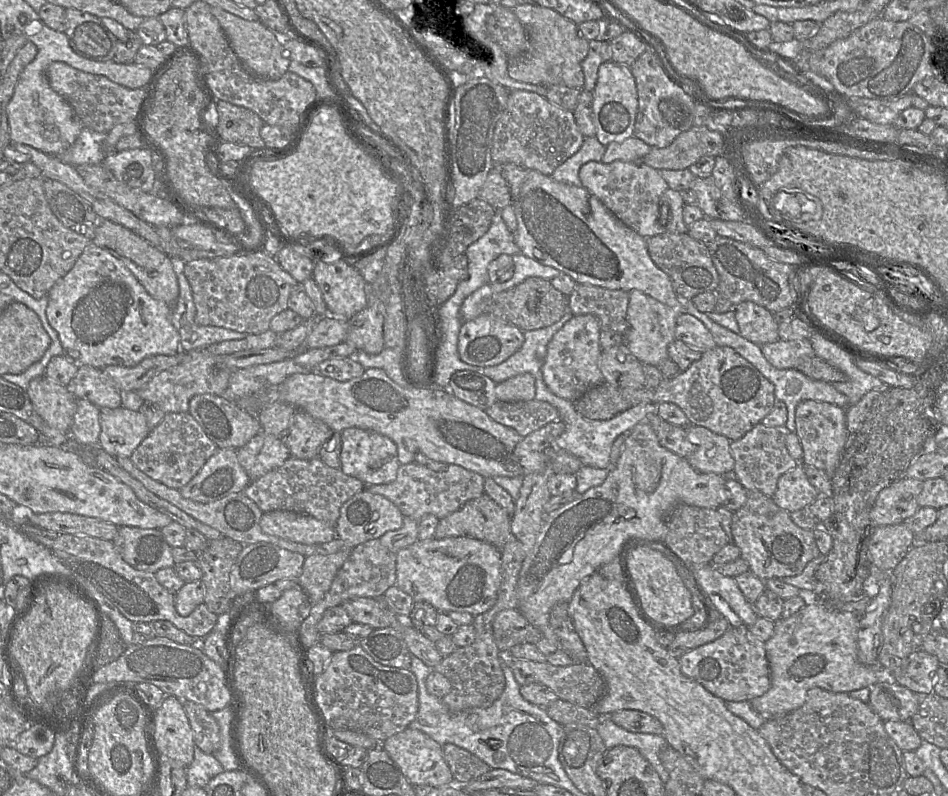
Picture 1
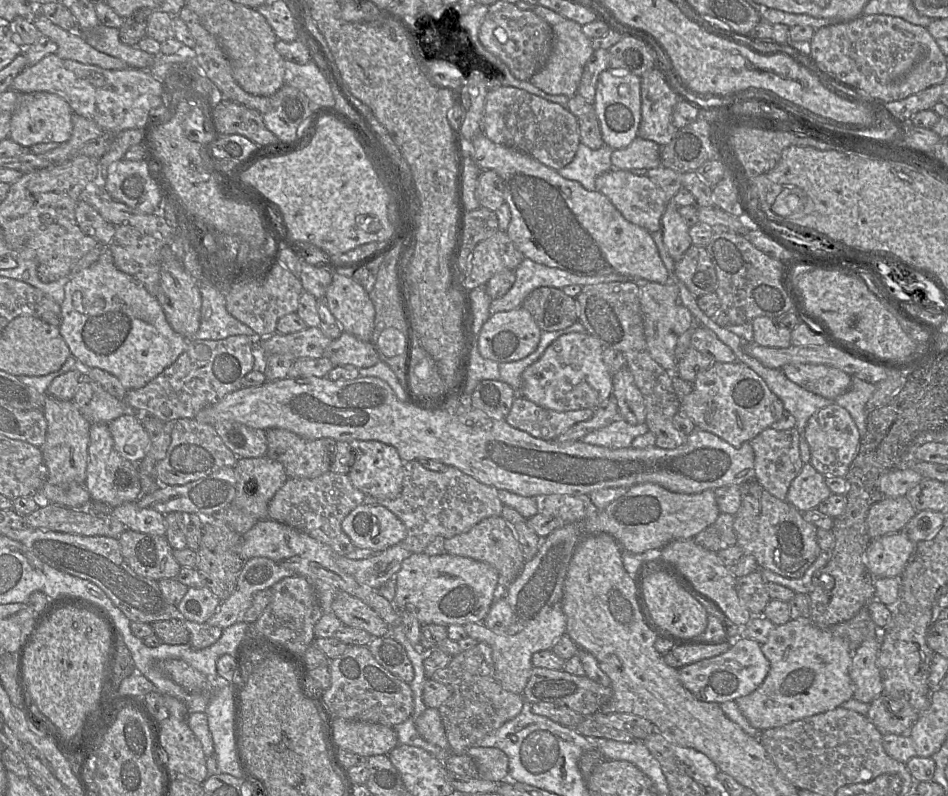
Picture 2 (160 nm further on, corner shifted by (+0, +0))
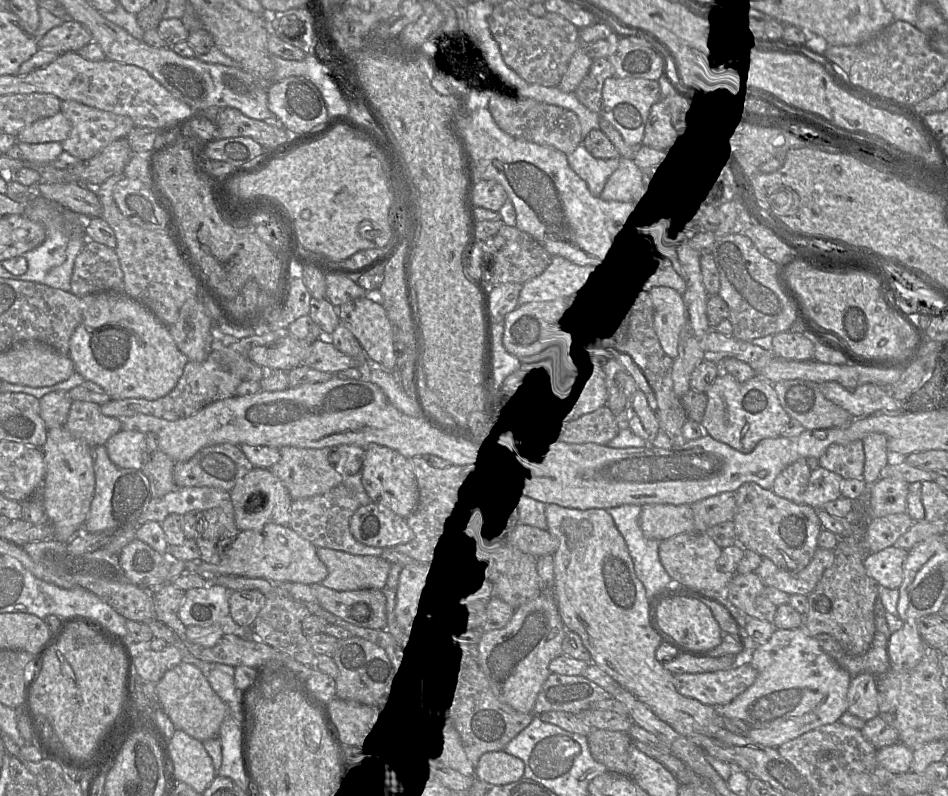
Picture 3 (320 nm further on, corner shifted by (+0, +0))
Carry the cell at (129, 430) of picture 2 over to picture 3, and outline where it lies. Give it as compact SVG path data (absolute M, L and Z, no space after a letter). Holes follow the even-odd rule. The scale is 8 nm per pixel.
M121 430L106 442L110 460L118 467L142 470L144 465L146 434Z

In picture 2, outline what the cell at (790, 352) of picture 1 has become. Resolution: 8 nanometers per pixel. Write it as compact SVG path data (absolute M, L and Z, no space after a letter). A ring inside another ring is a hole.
M786 364L781 370L792 382L832 400L849 390L852 384L849 374L823 364Z

